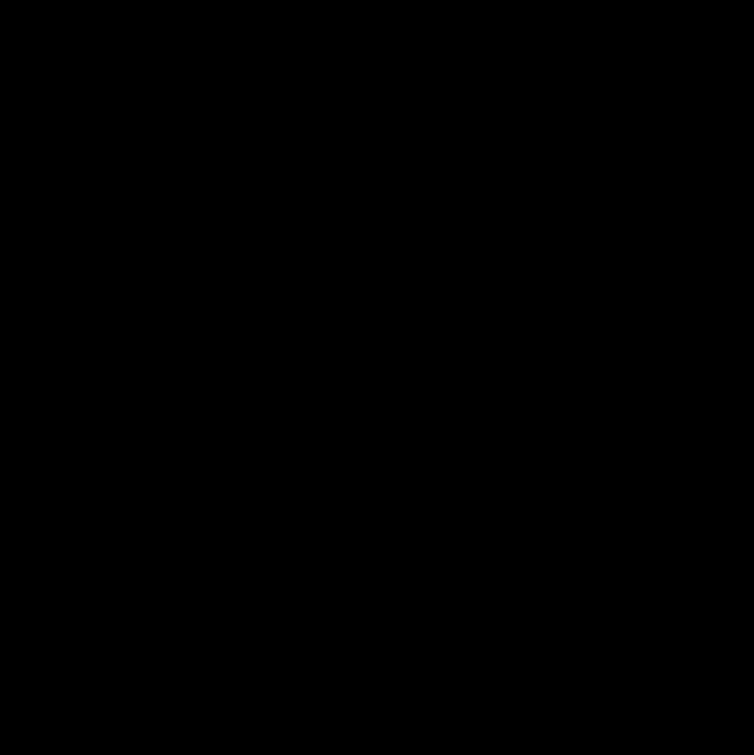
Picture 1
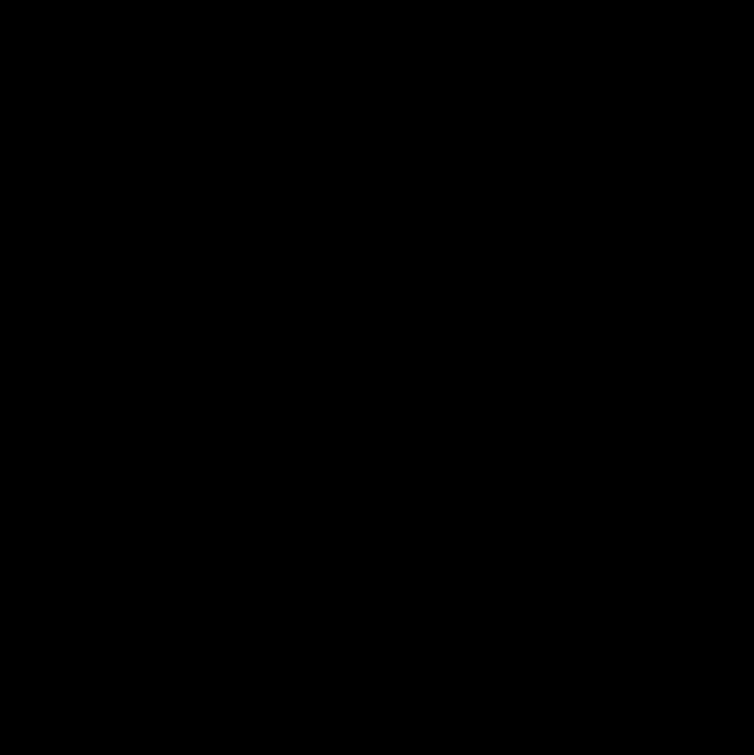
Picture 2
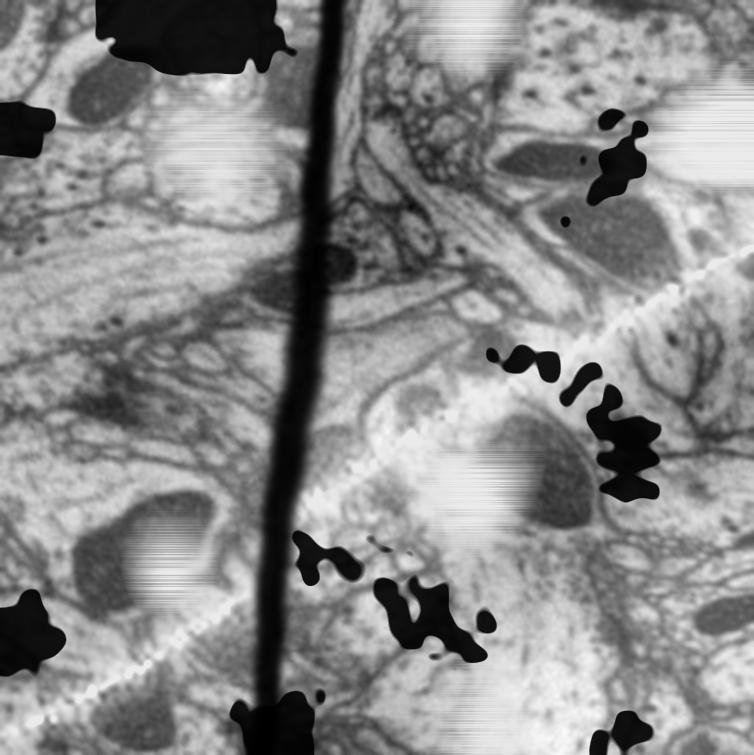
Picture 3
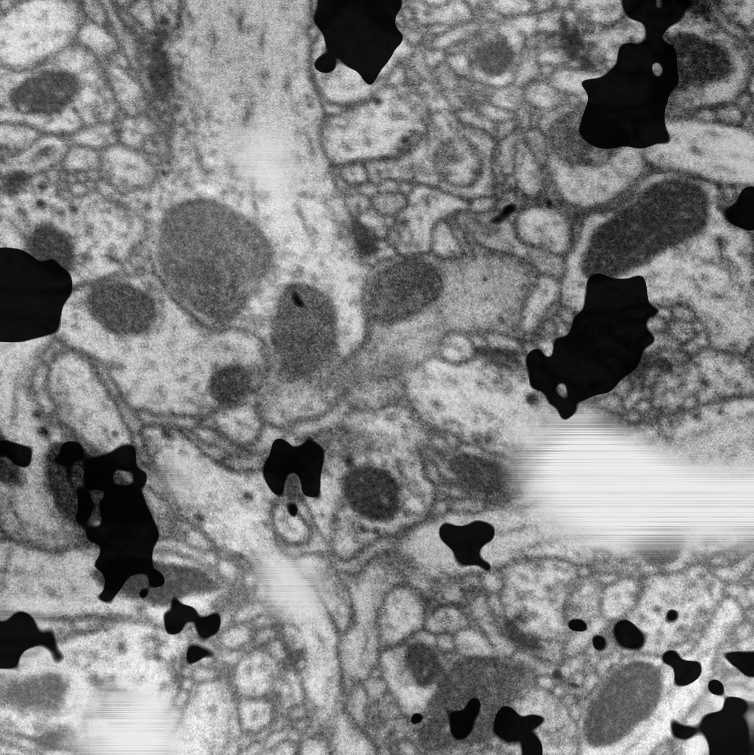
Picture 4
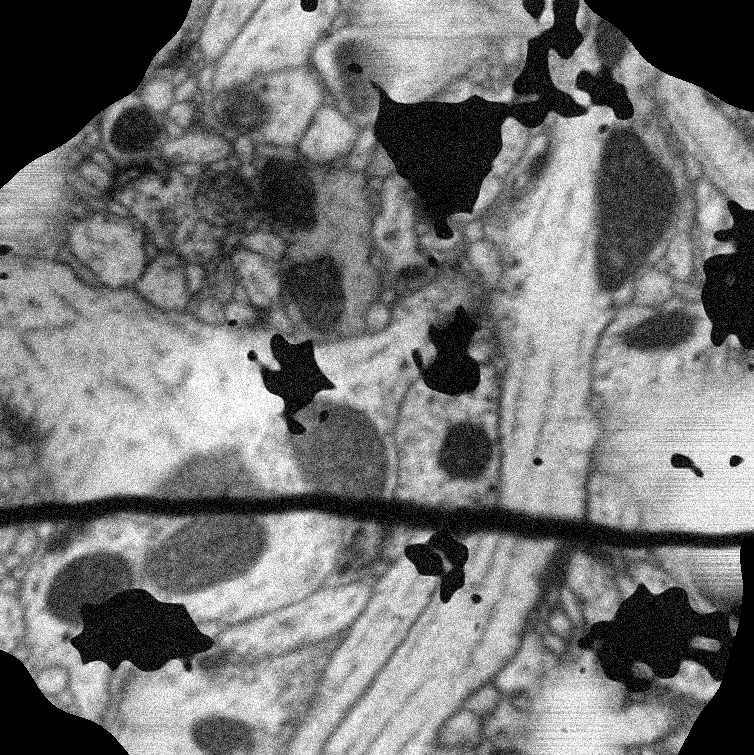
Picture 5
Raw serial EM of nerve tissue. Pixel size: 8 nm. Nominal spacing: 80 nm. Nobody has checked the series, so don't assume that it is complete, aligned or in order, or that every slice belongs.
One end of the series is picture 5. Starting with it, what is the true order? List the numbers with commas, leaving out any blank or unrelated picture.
5, 4, 3

